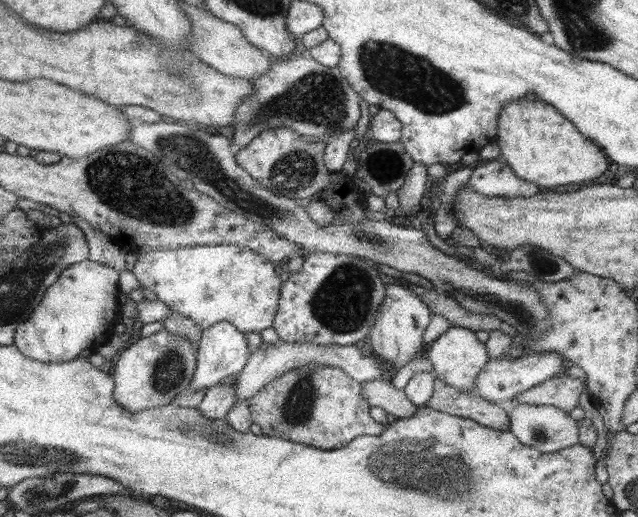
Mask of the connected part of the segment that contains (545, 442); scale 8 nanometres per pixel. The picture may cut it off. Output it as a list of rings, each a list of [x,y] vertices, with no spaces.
[[[518,404],[508,416],[510,419],[507,430],[519,439],[520,444],[539,449],[541,453],[559,451],[561,448],[568,448],[579,442],[578,422],[571,419],[562,409]]]

